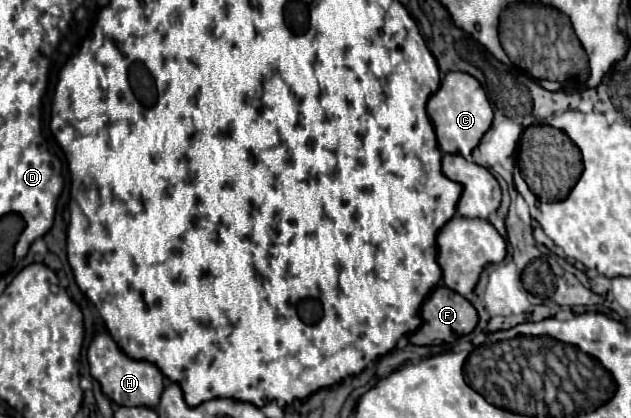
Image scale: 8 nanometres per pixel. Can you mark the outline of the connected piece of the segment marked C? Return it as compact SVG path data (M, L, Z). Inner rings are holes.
M457 71L445 75L439 91L427 103L427 113L435 127L439 147L445 153L457 153L469 161L471 161L471 151L479 145L481 137L493 123L493 109L485 91L481 89L481 83L475 77Z

